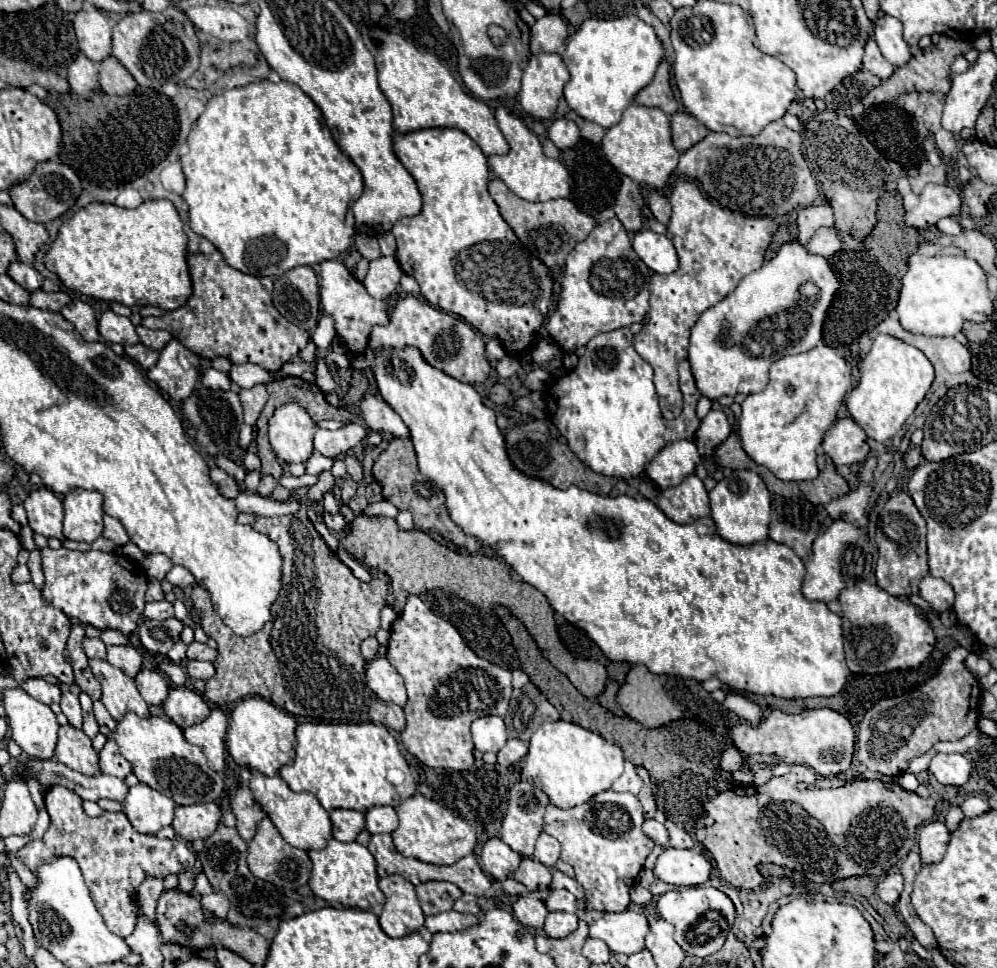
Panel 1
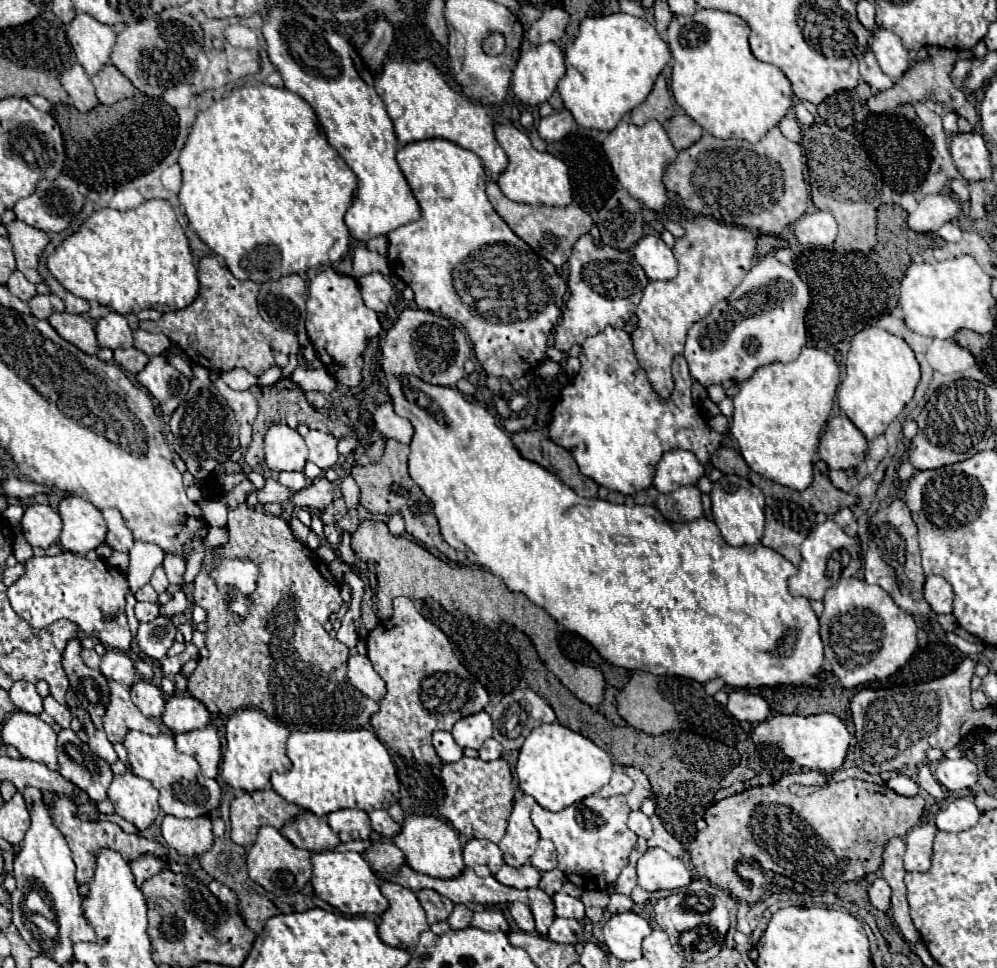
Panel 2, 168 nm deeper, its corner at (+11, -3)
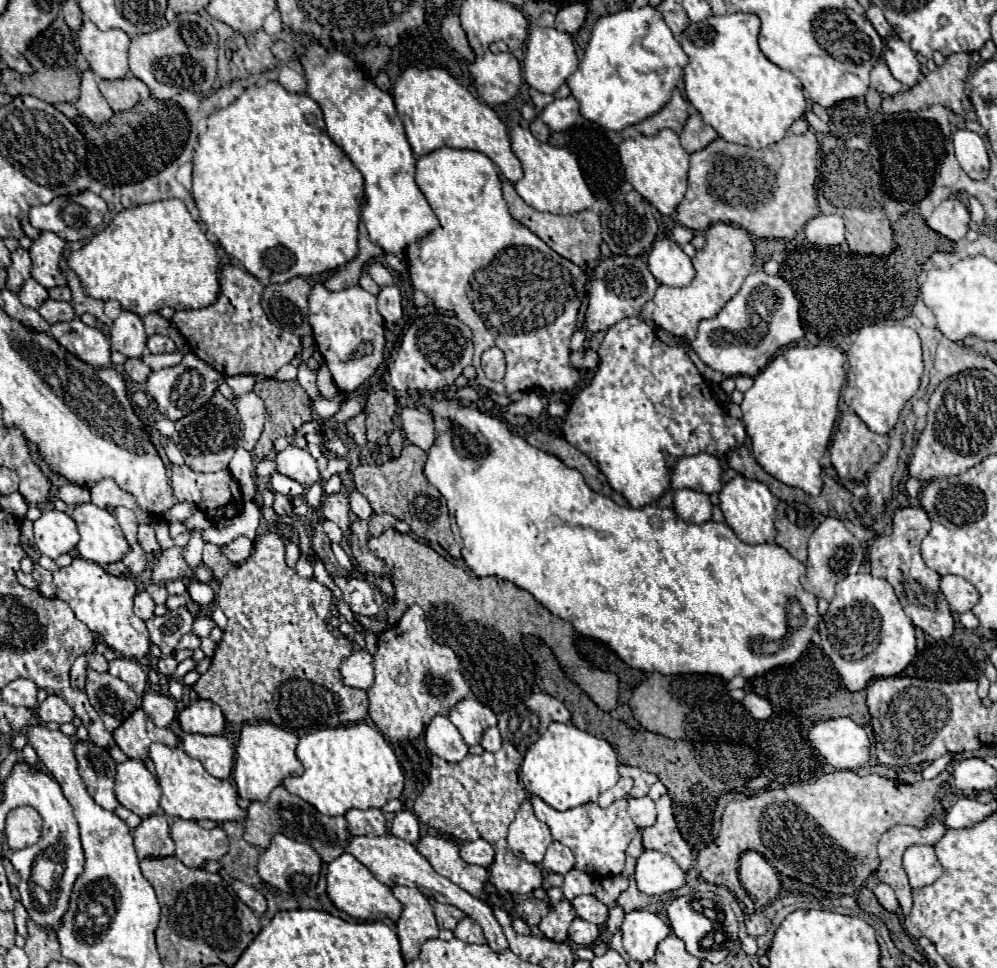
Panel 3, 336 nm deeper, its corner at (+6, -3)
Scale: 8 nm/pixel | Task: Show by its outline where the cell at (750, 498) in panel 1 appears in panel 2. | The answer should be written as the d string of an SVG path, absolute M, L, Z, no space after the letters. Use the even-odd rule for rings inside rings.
M723 475L711 489L711 503L713 503L713 523L719 527L721 537L731 547L743 547L759 543L763 536L763 507L765 499L763 493L751 485L747 479L737 475Z

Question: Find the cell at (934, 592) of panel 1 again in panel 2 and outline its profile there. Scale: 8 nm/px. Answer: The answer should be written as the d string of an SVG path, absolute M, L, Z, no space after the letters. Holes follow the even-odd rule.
M927 577L923 585L923 597L935 613L951 613L953 591L943 577Z

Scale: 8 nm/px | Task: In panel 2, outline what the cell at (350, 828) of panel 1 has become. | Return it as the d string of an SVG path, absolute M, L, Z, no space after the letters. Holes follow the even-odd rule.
M339 809L327 815L329 827L339 835L341 841L353 839L369 839L371 825L365 811L359 809Z

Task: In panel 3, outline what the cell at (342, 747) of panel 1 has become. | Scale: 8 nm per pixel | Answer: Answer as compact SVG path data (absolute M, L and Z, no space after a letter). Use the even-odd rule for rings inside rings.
M366 723L308 733L300 739L296 755L304 765L304 775L286 777L284 787L324 815L346 815L354 807L384 807L390 799L400 797L404 787L404 775L392 747L378 729Z

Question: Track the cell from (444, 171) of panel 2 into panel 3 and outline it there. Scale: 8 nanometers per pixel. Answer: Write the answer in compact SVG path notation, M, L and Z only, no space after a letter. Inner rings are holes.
M436 149L424 157L418 159L416 163L416 183L420 187L420 191L424 193L426 201L430 203L432 211L436 211L436 217L440 219L440 225L438 229L434 229L426 239L422 241L416 241L414 245L408 247L406 251L406 257L408 257L408 265L410 265L410 277L412 277L412 285L414 289L420 289L424 291L430 301L438 307L438 309L448 309L448 311L454 311L458 315L458 319L462 323L466 323L470 329L472 329L472 341L474 341L474 367L476 367L476 383L488 391L494 391L498 395L512 395L516 391L526 391L526 389L532 389L532 387L542 387L546 391L566 391L566 389L574 389L578 383L580 383L580 373L576 367L570 365L570 337L572 333L576 331L576 321L578 321L578 311L580 311L580 289L586 291L586 275L582 273L580 267L576 267L572 261L560 257L556 251L552 251L540 237L536 237L528 227L524 227L520 221L516 221L510 211L508 211L508 205L502 197L502 181L500 181L500 175L498 175L498 169L496 165L480 151L464 151L464 149ZM490 347L500 347L506 355L506 375L502 381L490 381L484 377L482 373L482 367L480 367L480 355L484 349L490 349Z

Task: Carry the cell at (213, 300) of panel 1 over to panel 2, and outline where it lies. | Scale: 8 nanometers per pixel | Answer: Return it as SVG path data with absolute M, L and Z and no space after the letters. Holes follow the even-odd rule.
M201 257L197 263L199 295L197 299L179 311L163 313L159 321L139 321L139 327L149 333L163 333L177 345L187 357L205 369L231 371L235 367L247 369L253 375L263 375L275 365L273 347L281 353L297 353L297 335L291 331L279 331L271 323L263 321L257 311L259 285L253 281L239 281L217 257Z

